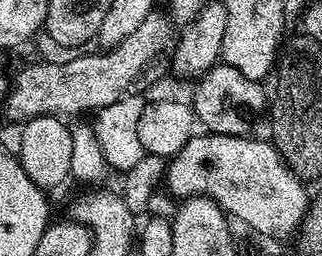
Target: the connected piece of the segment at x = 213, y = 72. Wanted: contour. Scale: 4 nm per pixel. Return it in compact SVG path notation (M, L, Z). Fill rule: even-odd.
M223 64L211 66L205 74L199 75L196 91L192 94L190 105L196 114L196 120L200 122L205 131L222 136L245 137L248 130L260 118L260 113L265 113L270 98L264 95L263 81L255 82L236 68L230 68Z

